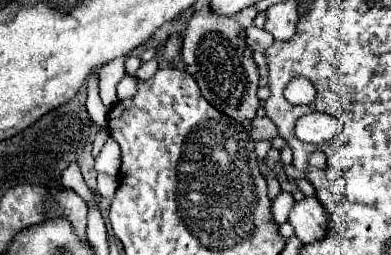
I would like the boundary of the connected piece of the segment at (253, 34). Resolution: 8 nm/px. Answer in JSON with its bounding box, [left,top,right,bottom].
[245,27,275,51]

